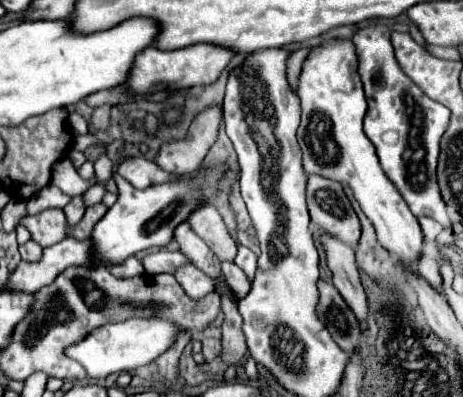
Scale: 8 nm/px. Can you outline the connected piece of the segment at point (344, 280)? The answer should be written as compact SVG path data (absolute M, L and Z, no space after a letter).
M332 236L322 238L324 250L326 250L326 260L328 266L332 270L332 280L336 290L342 294L342 298L346 300L346 304L350 306L350 310L354 312L354 316L358 318L358 324L364 326L364 330L368 328L366 324L366 316L368 316L368 304L366 304L366 294L364 288L360 284L360 276L356 270L356 260L354 260L354 250L348 248L346 244L338 242Z

